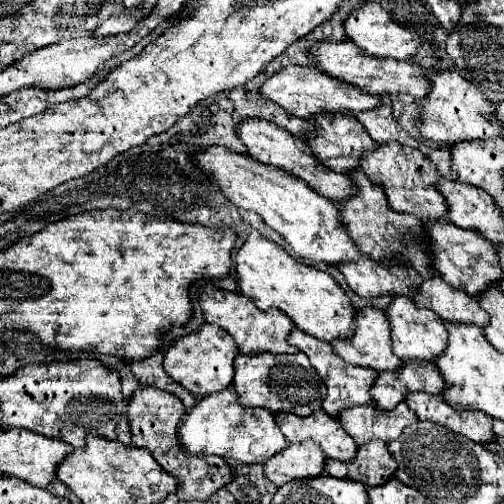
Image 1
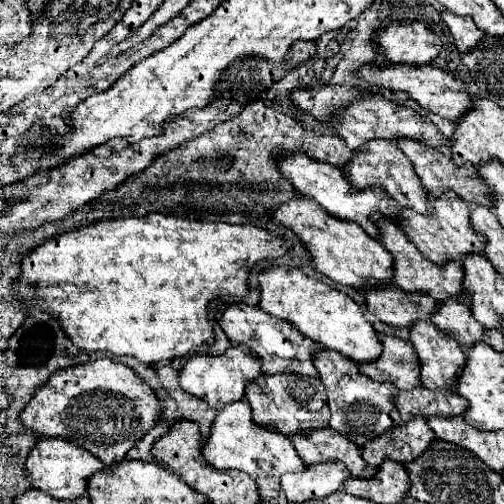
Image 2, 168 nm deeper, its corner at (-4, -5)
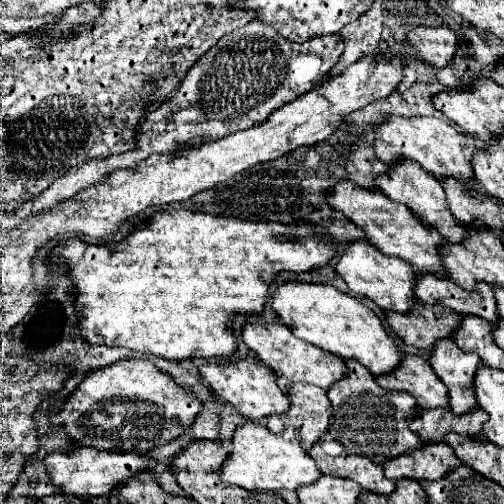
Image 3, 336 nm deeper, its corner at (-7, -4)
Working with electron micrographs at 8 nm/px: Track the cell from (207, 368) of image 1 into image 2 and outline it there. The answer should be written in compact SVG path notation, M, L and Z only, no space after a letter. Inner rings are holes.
M231 344L223 354L209 356L209 354L195 354L191 356L183 368L179 370L179 384L185 392L191 396L197 396L205 400L211 408L223 408L225 404L231 404L235 400L241 400L245 396L245 384L249 380L261 382L261 362L257 360L257 354L245 348L245 344Z

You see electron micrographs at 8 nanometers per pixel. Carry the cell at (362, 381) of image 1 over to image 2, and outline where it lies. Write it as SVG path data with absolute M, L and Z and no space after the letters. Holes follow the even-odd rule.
M333 350L317 352L315 368L327 388L327 402L331 408L329 428L349 436L349 440L353 440L353 444L357 444L359 448L373 436L379 436L387 428L395 428L401 424L399 412L393 406L393 394L397 392L393 384L369 380L369 376L357 370L357 364L353 360Z

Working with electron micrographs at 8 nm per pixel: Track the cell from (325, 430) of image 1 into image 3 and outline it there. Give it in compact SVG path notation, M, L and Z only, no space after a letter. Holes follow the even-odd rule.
M318 441L308 455L316 461L324 475L352 479L362 489L378 495L390 495L394 491L394 481L384 477L384 469L380 465L374 465L366 457L350 455L336 441Z

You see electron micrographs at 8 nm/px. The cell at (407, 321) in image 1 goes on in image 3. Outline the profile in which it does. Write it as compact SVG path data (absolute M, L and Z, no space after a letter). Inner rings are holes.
M440 339L434 345L430 365L434 373L442 379L442 383L448 387L450 405L456 415L464 415L478 409L474 377L480 367L480 357L476 353L464 353L456 347L452 339Z

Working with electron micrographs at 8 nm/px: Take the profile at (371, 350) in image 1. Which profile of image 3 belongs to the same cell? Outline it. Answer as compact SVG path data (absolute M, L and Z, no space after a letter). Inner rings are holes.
M404 357L392 375L376 377L376 383L388 391L410 393L422 409L450 409L448 389L422 357Z

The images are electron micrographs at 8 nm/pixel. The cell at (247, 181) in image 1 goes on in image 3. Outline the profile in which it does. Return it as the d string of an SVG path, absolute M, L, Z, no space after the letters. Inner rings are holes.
M358 241L350 243L344 251L340 263L336 265L336 271L342 275L342 279L348 283L350 291L362 297L368 297L374 301L382 311L394 311L394 313L408 313L414 307L414 283L416 273L410 263L404 263L402 259L388 257L380 253L370 243Z

